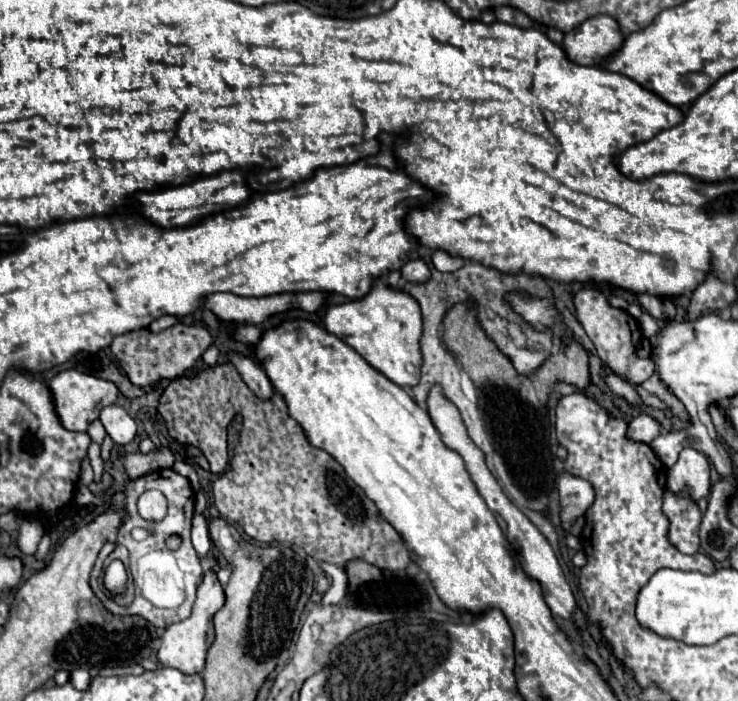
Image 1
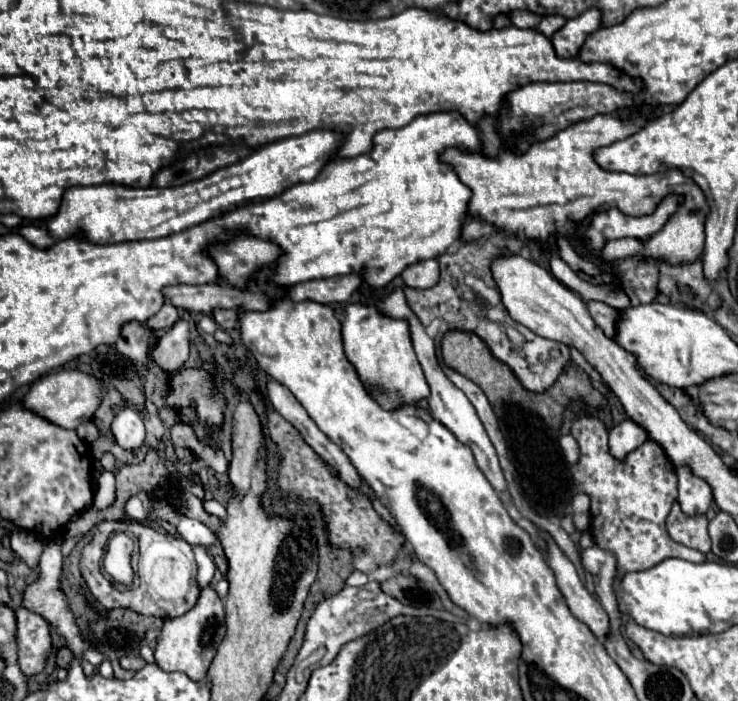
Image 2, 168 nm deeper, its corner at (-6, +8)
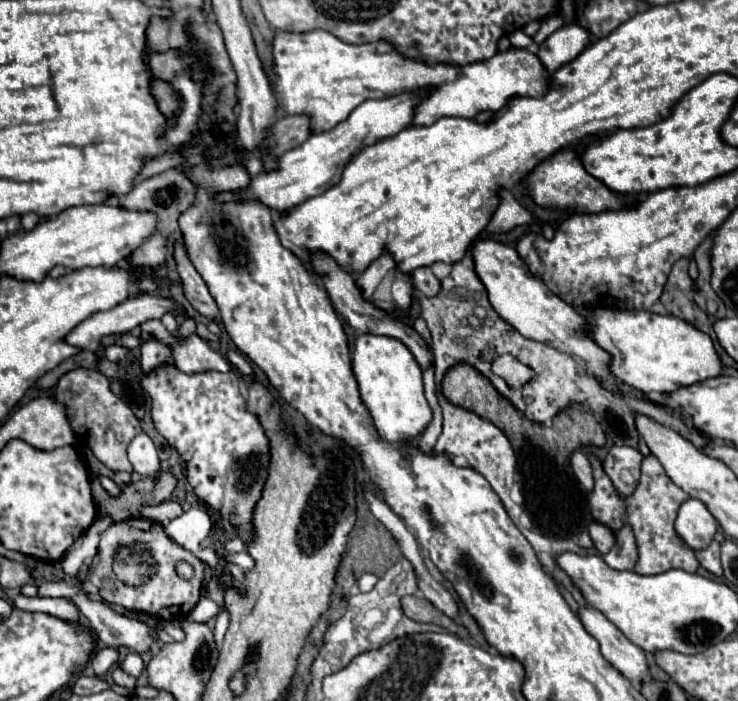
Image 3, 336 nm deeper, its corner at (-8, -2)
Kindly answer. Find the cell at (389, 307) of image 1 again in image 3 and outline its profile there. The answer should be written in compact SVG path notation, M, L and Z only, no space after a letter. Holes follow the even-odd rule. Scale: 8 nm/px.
M370 333L360 335L352 351L352 369L360 387L360 397L368 407L378 433L386 441L404 443L422 433L432 421L432 411L424 397L422 369L400 339Z

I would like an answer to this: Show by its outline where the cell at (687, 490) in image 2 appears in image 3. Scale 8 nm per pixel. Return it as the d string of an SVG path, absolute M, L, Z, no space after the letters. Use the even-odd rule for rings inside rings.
M688 499L680 505L676 531L694 549L704 549L718 529L716 519L700 499Z

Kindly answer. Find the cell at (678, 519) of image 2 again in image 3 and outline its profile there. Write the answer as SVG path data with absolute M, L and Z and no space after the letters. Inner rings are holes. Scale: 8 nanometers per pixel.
M712 541L706 549L694 551L694 553L696 553L696 559L700 561L702 567L706 567L714 575L722 575L722 567L720 567L720 545L718 545L718 541Z

